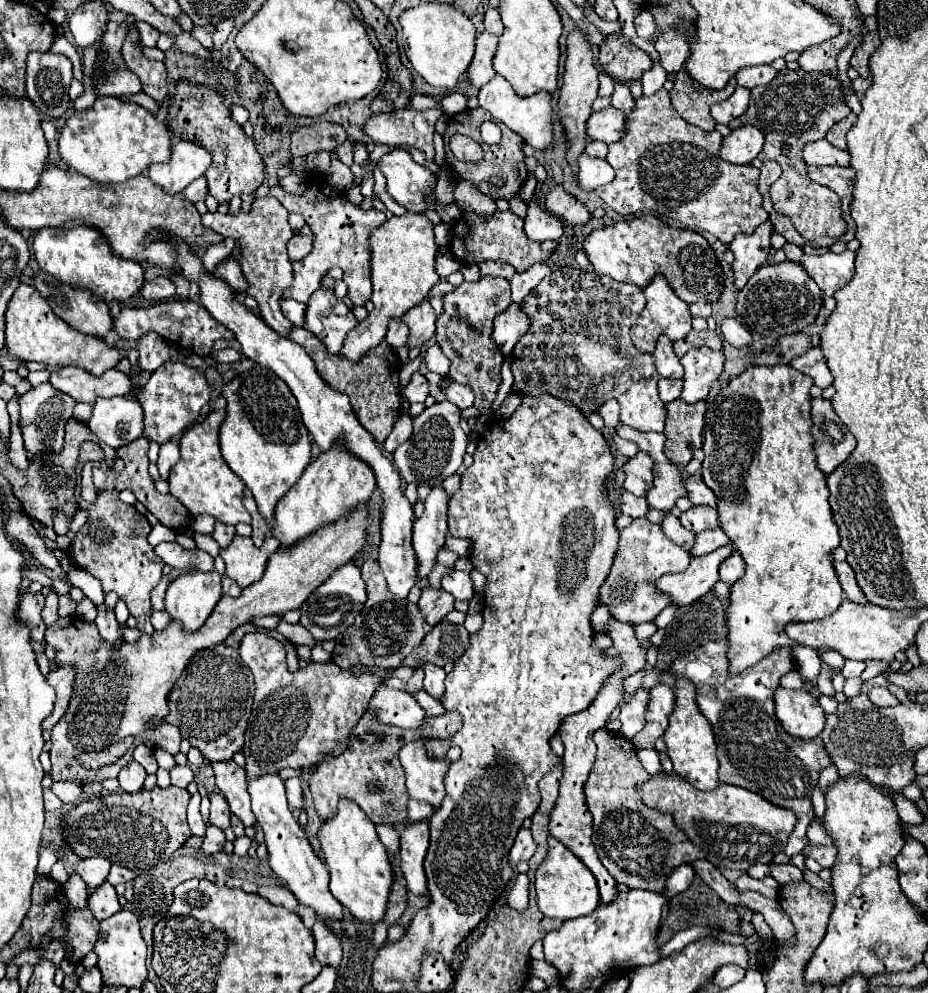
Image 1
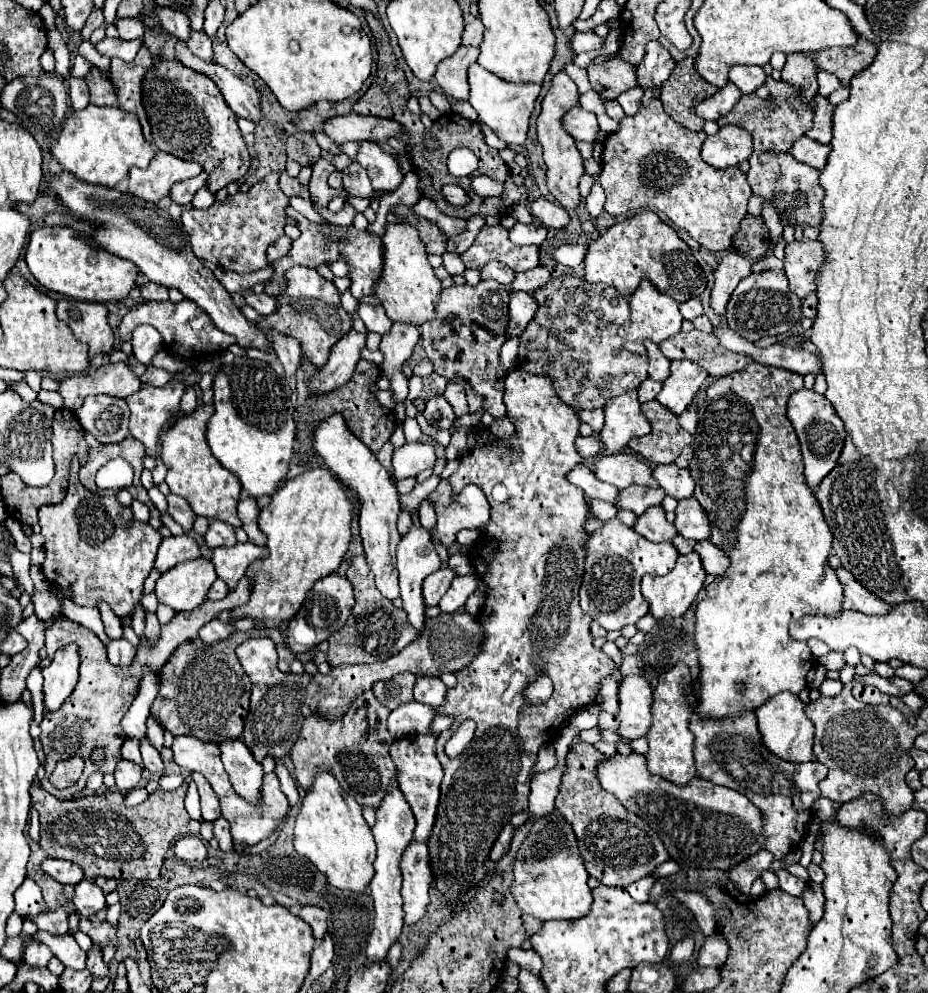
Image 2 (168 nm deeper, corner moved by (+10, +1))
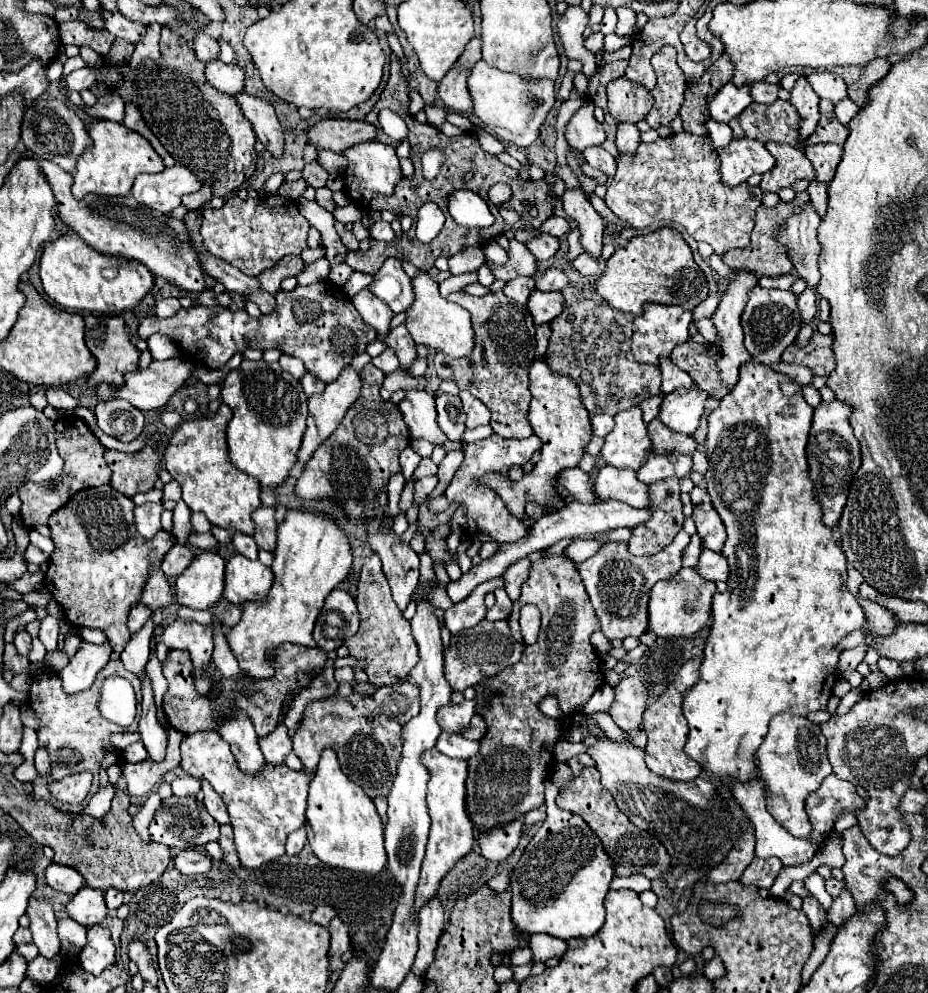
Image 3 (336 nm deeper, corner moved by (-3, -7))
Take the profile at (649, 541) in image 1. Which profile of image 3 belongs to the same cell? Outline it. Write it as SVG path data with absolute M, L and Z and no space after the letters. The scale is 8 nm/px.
M679 532L675 540L661 552L653 556L633 556L627 552L625 542L609 542L599 548L595 556L585 560L577 570L585 584L585 590L591 598L591 604L601 620L601 632L613 640L613 638L627 638L635 636L639 638L647 630L647 602L649 592L659 580L669 580L681 570L681 552L689 544L689 534Z

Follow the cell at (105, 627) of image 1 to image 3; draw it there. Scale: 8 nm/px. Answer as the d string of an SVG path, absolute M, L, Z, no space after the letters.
M145 676L141 684L143 684L143 712L139 720L141 742L149 752L149 758L161 762L165 758L165 748L167 748L167 730L155 718L155 702L153 702L153 690L149 678Z

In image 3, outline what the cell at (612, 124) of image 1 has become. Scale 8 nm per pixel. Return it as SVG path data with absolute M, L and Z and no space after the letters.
M585 102L565 126L565 140L571 150L583 152L589 146L599 146L605 140L603 126L593 116L593 102Z

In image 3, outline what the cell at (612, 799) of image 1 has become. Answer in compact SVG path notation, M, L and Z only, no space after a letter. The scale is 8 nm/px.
M583 768L581 776L577 776L563 792L559 792L557 806L579 814L591 826L591 830L601 838L607 854L613 858L617 876L643 874L649 880L653 880L663 876L663 872L669 868L671 858L665 846L655 836L649 836L645 830L639 830L633 822L629 822L629 818L623 812L619 812L609 790L601 786L599 772L595 768Z

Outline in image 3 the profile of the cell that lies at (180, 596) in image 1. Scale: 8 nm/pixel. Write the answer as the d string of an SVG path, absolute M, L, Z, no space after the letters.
M199 552L175 580L175 602L207 610L223 596L225 560L217 552Z

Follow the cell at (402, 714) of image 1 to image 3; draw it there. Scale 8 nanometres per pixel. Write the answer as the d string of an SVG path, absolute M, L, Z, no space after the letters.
M443 732L437 740L437 750L451 756L451 758L471 760L473 756L479 754L479 742L467 740L465 736L455 736L455 734Z

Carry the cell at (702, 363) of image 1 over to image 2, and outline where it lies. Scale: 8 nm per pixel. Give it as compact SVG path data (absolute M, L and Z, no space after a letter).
M672 360L670 376L664 380L656 400L662 406L670 408L674 414L682 414L686 406L692 402L694 394L698 392L706 376L706 370L700 370L696 362Z

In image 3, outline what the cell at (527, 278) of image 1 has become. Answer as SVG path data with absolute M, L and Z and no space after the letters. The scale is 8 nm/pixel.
M547 268L543 274L537 278L537 290L541 292L551 292L551 290L565 290L569 284L569 278L563 270L557 268Z

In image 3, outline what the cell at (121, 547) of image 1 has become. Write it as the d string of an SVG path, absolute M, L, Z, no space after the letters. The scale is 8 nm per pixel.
M111 486L85 488L69 498L69 502L49 516L51 540L55 542L55 552L49 560L49 568L45 572L45 588L51 596L61 604L65 618L75 628L97 628L101 630L113 646L113 652L121 654L131 634L127 630L129 610L133 604L141 600L141 590L149 576L149 566L159 564L167 550L175 544L175 538L161 530L155 538L147 540L135 530L133 518L133 500L123 496Z

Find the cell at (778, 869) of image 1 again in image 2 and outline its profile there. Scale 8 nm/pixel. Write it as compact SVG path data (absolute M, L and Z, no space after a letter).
M776 870L774 874L778 876L782 890L786 890L788 894L794 894L794 896L802 896L802 890L804 890L804 886L806 886L804 880L792 876L788 870Z

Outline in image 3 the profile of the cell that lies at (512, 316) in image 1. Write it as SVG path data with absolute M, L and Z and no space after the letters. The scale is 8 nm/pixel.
M535 290L529 298L529 310L533 314L533 320L535 324L545 324L545 322L551 322L553 318L557 318L561 312L563 312L563 304L565 304L565 298L561 292L539 292Z

